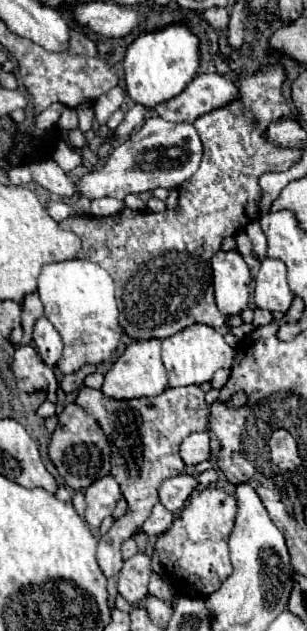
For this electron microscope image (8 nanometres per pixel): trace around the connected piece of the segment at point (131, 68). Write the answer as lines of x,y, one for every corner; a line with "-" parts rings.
171,23
163,29
141,33
125,53
125,83
127,93
135,103
145,107
155,107
171,97
179,95
191,79
197,75
201,57
201,41
185,23

